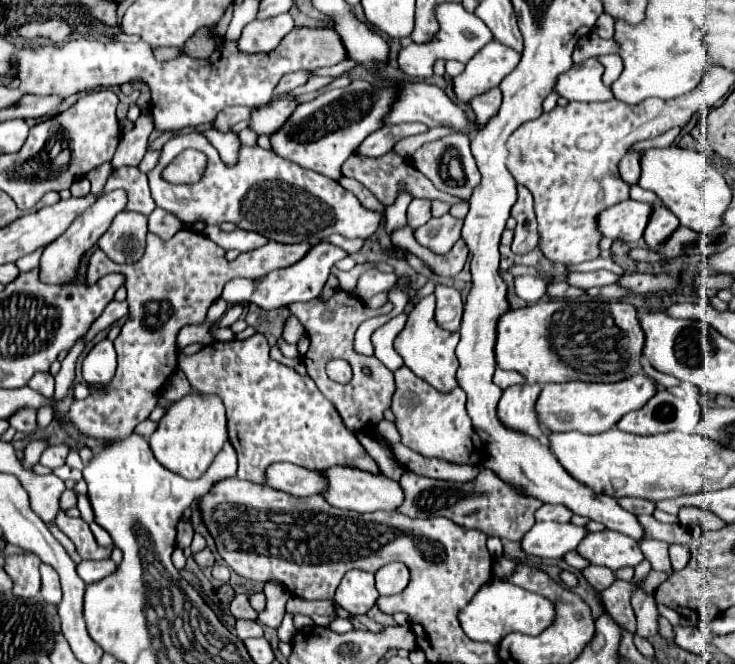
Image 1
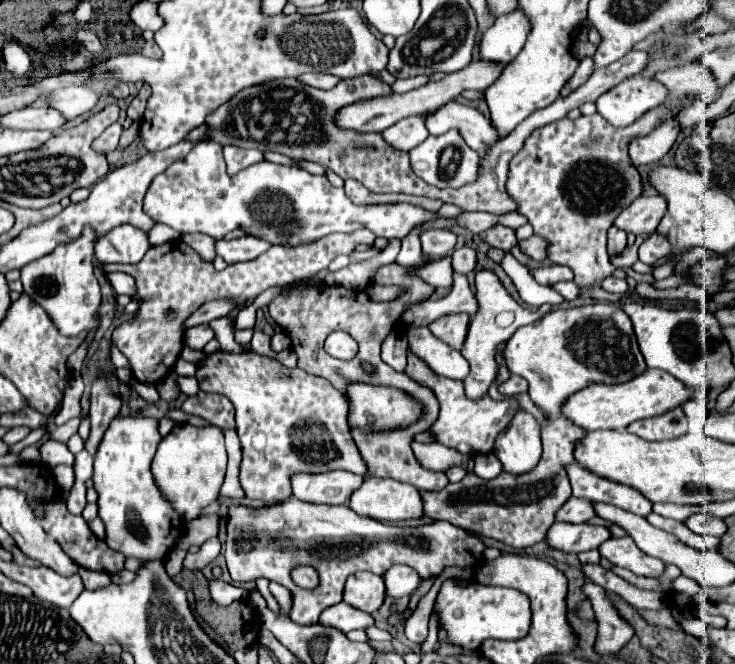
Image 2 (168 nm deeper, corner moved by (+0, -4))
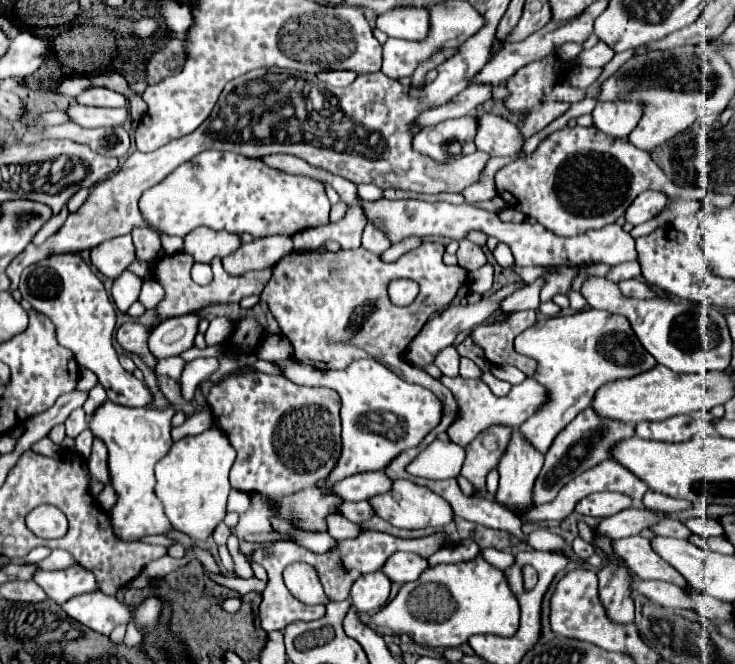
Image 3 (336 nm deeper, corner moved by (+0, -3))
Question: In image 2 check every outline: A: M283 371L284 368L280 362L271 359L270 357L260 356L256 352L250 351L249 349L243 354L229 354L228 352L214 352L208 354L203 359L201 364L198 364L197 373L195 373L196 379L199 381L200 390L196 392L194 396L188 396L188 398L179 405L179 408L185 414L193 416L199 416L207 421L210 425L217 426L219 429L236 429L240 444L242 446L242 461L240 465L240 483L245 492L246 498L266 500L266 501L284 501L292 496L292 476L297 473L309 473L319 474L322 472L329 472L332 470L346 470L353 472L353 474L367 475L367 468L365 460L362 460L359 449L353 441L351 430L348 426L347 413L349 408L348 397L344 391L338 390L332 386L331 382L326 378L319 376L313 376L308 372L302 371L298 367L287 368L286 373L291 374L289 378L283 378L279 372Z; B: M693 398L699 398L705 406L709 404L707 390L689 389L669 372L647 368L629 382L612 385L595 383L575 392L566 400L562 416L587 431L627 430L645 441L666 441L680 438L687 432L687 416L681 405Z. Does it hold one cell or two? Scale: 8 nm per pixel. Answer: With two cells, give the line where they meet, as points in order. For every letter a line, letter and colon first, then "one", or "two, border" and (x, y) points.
A: two, border (200, 389), (221, 393), (229, 400), (233, 406), (233, 422), (236, 428)
B: two, border (680, 407), (674, 407), (661, 415), (637, 419), (626, 429)

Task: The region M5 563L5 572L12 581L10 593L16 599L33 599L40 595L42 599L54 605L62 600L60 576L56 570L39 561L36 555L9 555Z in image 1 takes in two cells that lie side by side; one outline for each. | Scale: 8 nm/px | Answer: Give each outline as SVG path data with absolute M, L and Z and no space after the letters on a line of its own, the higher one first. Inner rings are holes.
M9 555L5 563L5 572L12 581L10 593L16 599L33 599L40 595L40 561L36 555Z
M42 562L38 566L38 573L40 573L40 597L46 602L59 605L62 600L60 576L49 564Z

